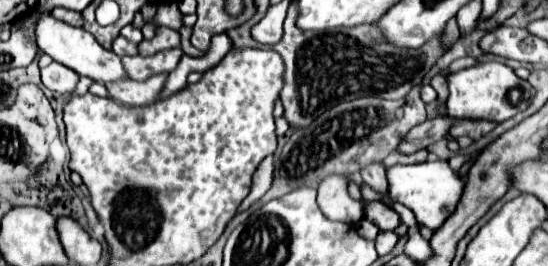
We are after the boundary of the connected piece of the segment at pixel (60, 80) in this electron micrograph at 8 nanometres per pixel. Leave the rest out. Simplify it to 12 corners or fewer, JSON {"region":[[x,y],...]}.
{"region":[[52,61],[42,69],[42,83],[50,91],[70,95],[80,75]]}

